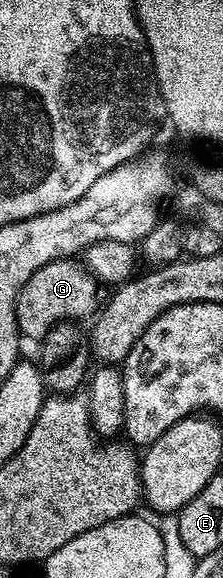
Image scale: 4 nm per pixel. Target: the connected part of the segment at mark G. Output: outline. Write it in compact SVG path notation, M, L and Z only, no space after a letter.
M68 257L50 261L42 265L42 269L38 269L38 273L34 273L26 285L22 285L16 302L16 320L25 340L41 341L56 323L64 320L80 321L83 315L91 316L97 310L97 280L79 262L72 262L76 261Z

